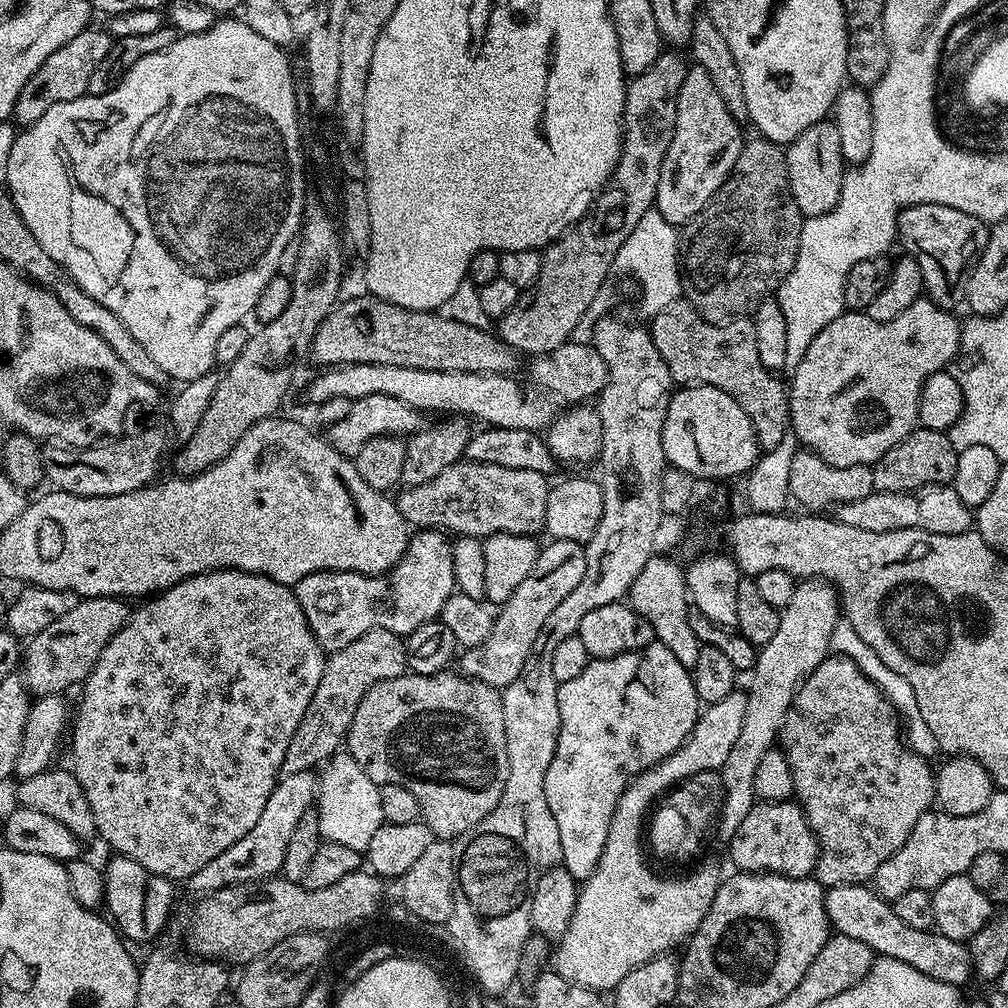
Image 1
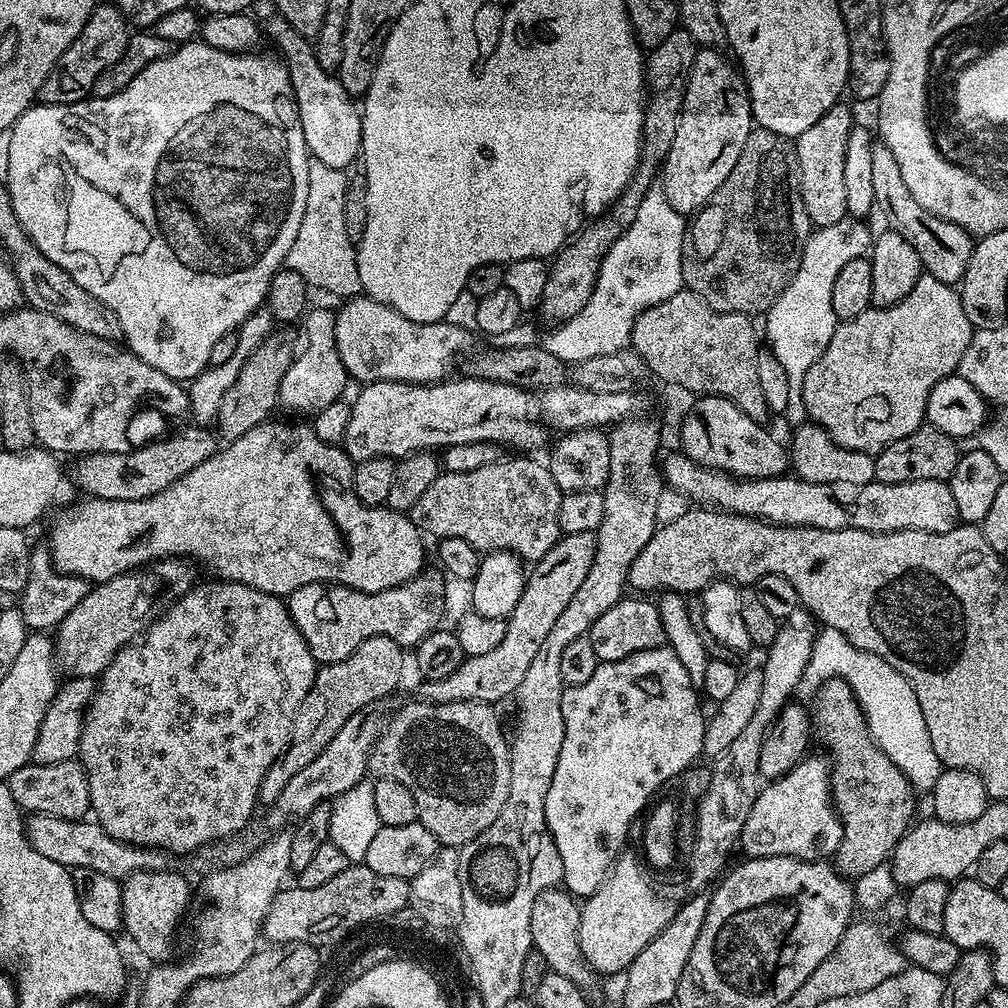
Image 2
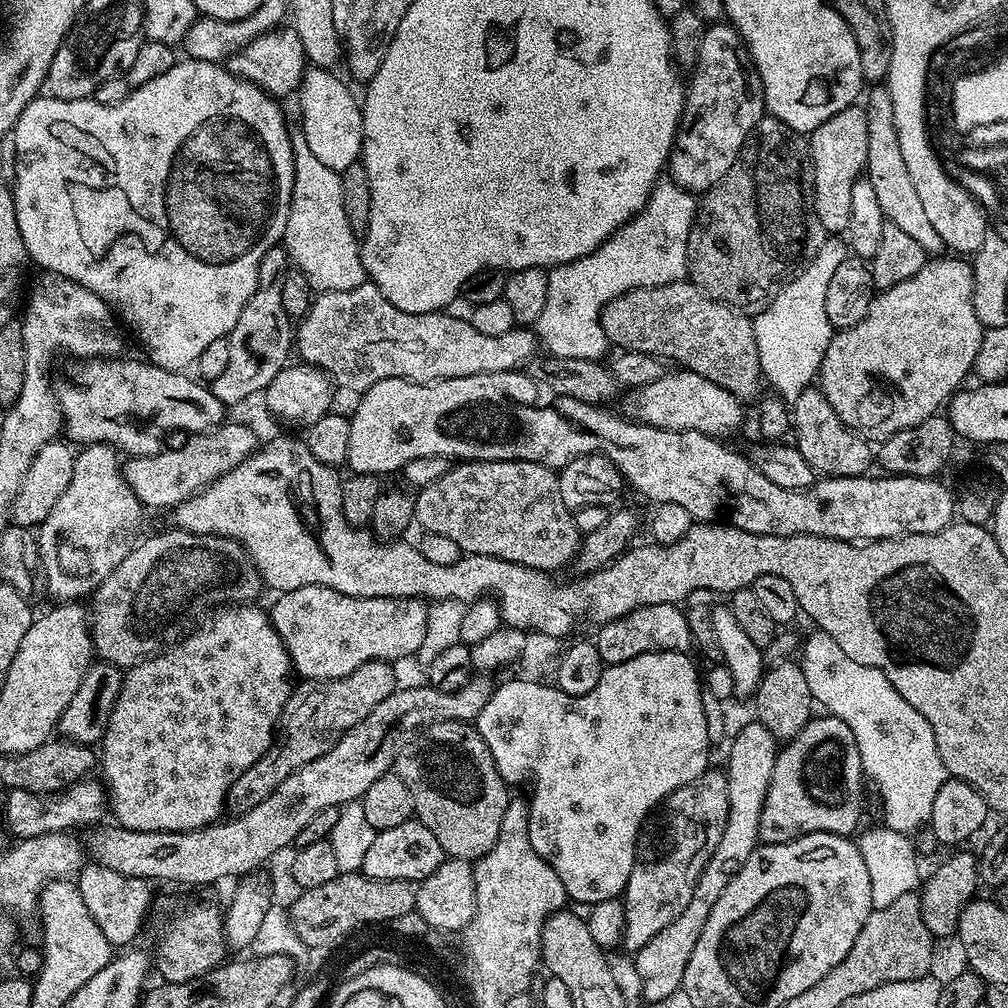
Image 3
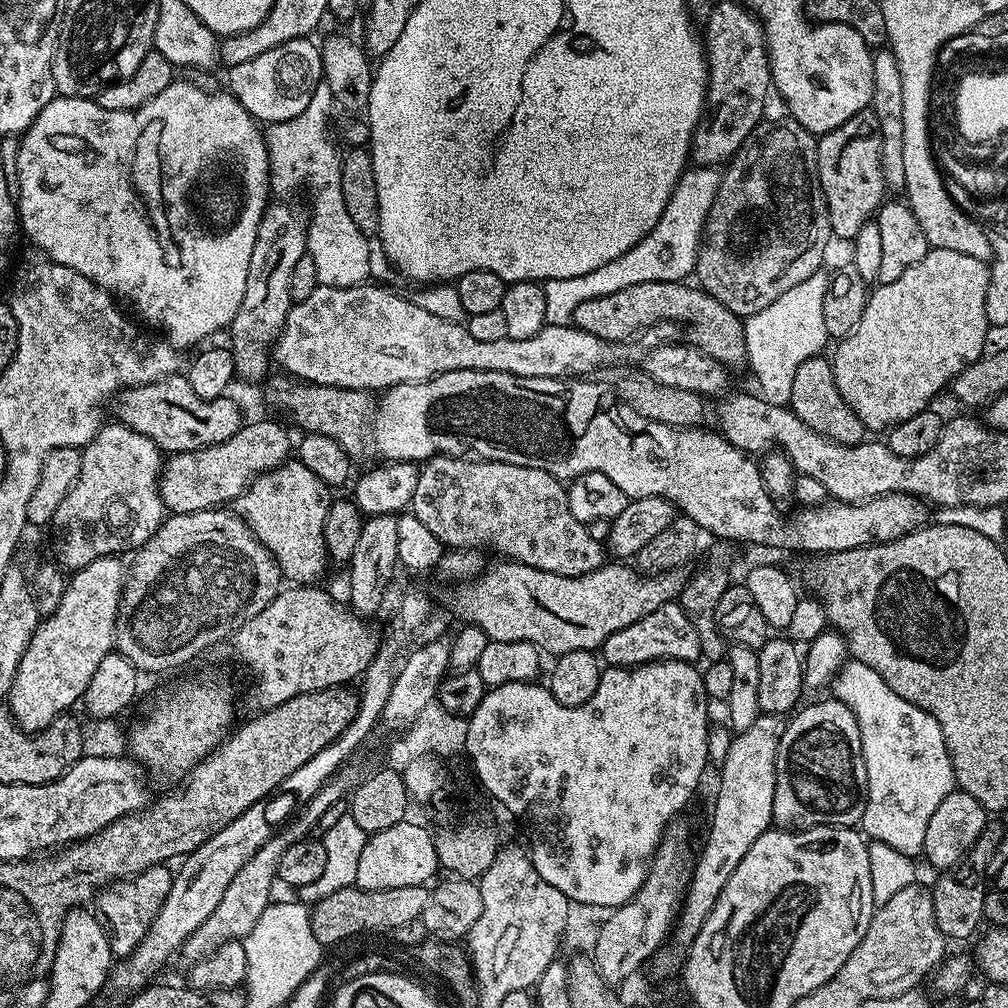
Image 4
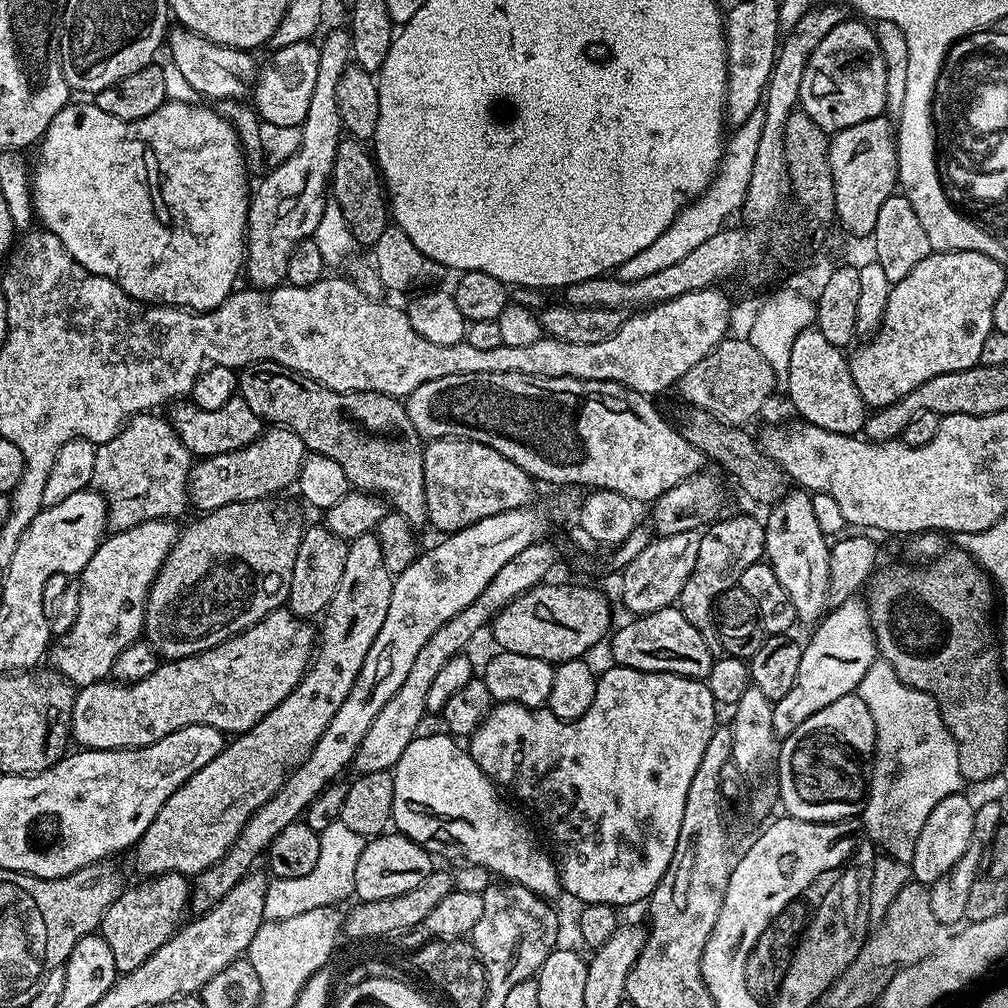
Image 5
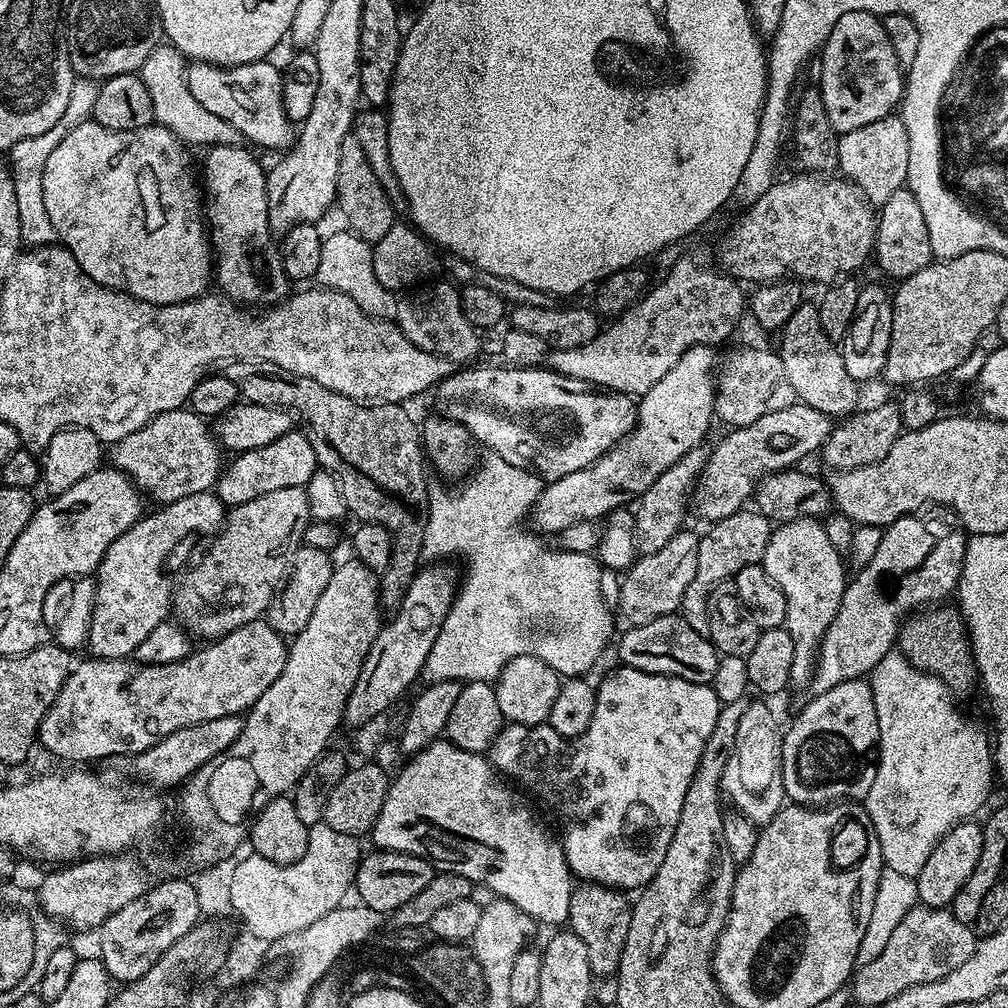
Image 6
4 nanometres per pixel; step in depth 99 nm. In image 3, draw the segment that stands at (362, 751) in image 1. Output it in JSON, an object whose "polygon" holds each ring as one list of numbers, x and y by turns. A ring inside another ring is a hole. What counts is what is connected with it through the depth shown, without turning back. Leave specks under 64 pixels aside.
{"polygon":[[437,720,435,724,419,729,411,738,405,739,397,751,394,772,406,782,406,790,410,790,415,819,421,820,430,834,438,838,438,846,442,846,445,857,475,862,488,853,494,842,498,842,502,814,506,814,510,803,510,788,498,774,498,766,494,766,490,746,486,746,482,734,478,734,471,723]]}

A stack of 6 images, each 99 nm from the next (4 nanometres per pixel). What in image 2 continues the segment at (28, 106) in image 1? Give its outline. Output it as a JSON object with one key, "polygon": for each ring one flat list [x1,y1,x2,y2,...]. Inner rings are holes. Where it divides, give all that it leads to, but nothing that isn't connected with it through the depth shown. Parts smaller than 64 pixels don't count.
{"polygon":[[110,2,97,3,92,9,92,17,86,26,82,26,82,34,70,42,62,58,58,58,54,70,50,70,46,82,42,82,39,103,77,104,79,100,89,99,94,82,98,82,98,74,122,58,122,50,126,50,129,35,130,24,124,13]]}

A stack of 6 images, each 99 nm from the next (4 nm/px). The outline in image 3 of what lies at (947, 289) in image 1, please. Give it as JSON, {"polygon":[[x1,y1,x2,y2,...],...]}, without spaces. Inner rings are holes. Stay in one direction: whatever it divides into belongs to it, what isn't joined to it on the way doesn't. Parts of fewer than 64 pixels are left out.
{"polygon":[[872,86,867,89,866,100,867,96,868,101,863,105,868,119,864,172,870,186,874,186,874,194,878,198,878,206,882,206,885,221,910,234,910,238,914,238,914,242,918,242,926,254,943,253,945,246,942,237,928,220,926,210,922,210,922,198,918,190,914,190,914,182,910,182,910,170,906,170,906,158,902,158,902,150,898,146,898,126,894,126,894,104,890,102,888,89]]}

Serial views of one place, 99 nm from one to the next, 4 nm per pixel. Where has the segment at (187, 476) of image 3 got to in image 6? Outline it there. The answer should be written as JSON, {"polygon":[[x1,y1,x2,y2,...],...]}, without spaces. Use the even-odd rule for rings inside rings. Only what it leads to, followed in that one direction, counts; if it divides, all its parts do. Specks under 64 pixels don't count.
{"polygon":[[300,430,282,434,282,438,278,438,278,442,270,442,270,446,241,452,229,460,232,461,229,464,227,461,219,480,214,485,216,497,225,506,254,502,254,498,262,498,262,494,270,494,270,490,286,490,286,486,304,488,318,471,314,446,310,446,308,437]]}

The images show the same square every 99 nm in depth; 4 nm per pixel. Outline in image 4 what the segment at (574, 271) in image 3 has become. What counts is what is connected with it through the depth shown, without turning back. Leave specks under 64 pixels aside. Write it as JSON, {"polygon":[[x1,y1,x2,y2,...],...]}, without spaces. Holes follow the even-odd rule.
{"polygon":[[696,166,685,171,670,194,670,202,666,202,666,210,662,210,662,218,658,218,658,226,654,226,654,230,650,230,642,242,626,250,626,254,614,262,598,266,598,270,590,274,543,281,548,323,568,324,574,310,582,306,582,302,626,290,626,286,638,286,638,282,687,281,696,271,696,253,700,250,700,241,704,239,704,227,720,190,721,177,721,173,712,166]]}

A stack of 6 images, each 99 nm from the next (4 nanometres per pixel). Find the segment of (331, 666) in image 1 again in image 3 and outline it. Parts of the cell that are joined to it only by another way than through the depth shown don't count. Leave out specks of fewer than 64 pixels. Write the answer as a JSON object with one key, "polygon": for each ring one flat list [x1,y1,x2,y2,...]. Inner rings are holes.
{"polygon":[[371,660,354,674,346,674,346,678,337,680,304,680,297,683,288,695,288,701,284,712,280,715,278,735,271,748,246,774,239,776,230,786,226,808,229,813,243,814,254,810,258,802,266,802,290,774,294,774,306,762,326,754,326,750,333,748,344,737,349,728,358,726,378,702,390,698,390,694,396,691,398,681,396,672,387,660]]}

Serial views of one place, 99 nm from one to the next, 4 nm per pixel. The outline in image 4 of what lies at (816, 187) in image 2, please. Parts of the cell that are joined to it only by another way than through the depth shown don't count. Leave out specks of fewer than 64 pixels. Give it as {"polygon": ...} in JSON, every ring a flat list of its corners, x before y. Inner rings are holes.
{"polygon":[[865,110,854,114,854,118,817,139,816,173,826,198,833,237,837,241,855,241,858,230,875,217,886,200,882,178,882,130,873,112]]}

